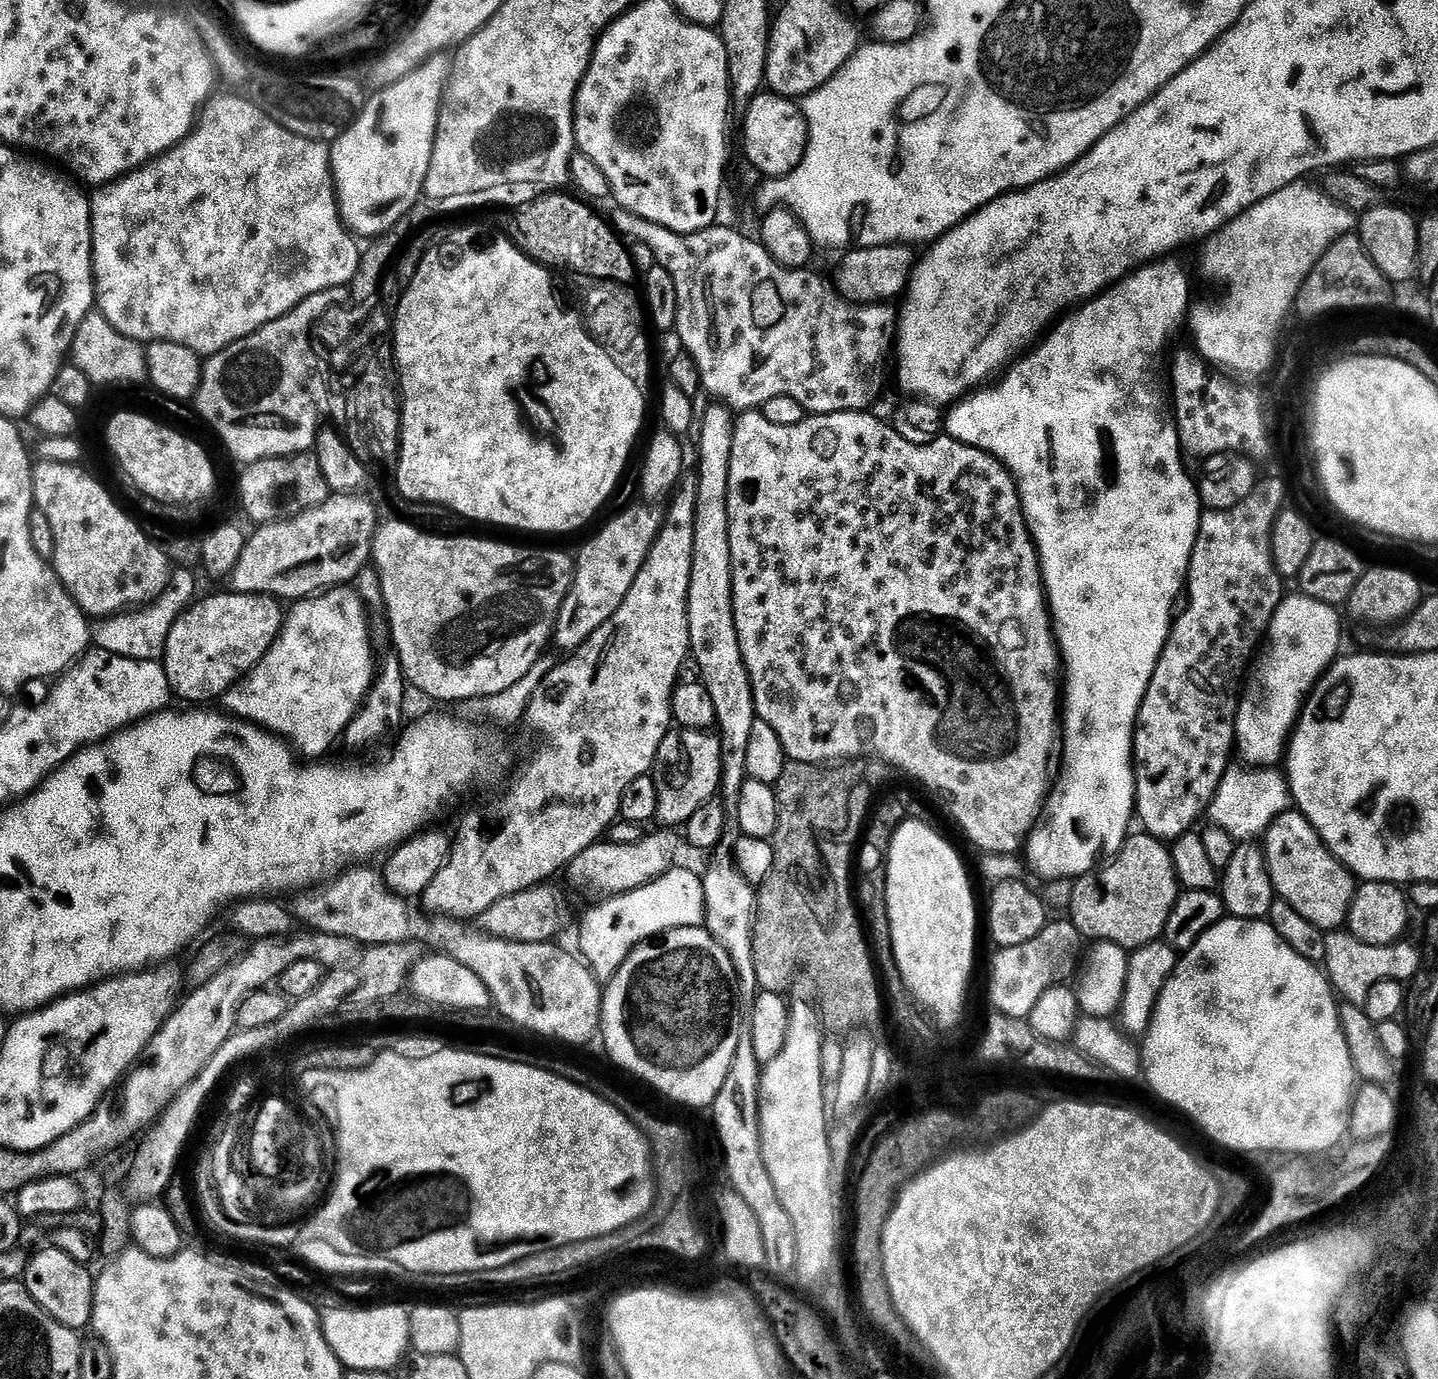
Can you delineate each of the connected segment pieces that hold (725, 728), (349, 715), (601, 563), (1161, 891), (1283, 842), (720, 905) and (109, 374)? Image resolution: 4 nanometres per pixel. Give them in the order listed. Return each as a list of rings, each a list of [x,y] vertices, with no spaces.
[[[712,402],[704,412],[703,416],[701,413],[700,421],[698,424],[698,430],[700,428],[700,438],[698,440],[698,474],[696,474],[697,488],[696,488],[696,510],[695,510],[695,526],[694,526],[694,553],[691,559],[691,582],[688,587],[687,594],[687,624],[690,630],[691,640],[691,655],[693,661],[696,660],[698,668],[700,670],[700,682],[704,685],[708,694],[714,703],[714,710],[716,716],[716,726],[718,734],[721,738],[721,748],[723,750],[723,774],[721,776],[720,785],[720,801],[724,807],[727,819],[736,819],[738,816],[738,810],[740,809],[741,802],[741,791],[744,788],[744,784],[747,780],[746,768],[746,751],[747,751],[747,740],[750,739],[750,731],[753,726],[753,722],[757,720],[756,714],[756,703],[753,698],[752,683],[749,680],[749,672],[746,670],[745,660],[742,658],[741,646],[738,642],[738,634],[736,623],[734,622],[734,610],[733,610],[733,572],[732,563],[730,562],[730,538],[729,538],[729,508],[728,508],[728,488],[729,488],[729,464],[730,464],[730,451],[733,449],[733,430],[735,428],[734,414],[733,411],[721,402]]]
[[[341,586],[323,593],[326,608],[320,614],[348,614],[348,618],[328,620],[328,640],[302,640],[302,636],[292,632],[290,624],[284,624],[270,650],[236,687],[224,693],[223,711],[247,720],[250,724],[257,724],[259,728],[267,728],[269,732],[290,742],[301,757],[320,758],[316,756],[326,755],[332,743],[343,737],[348,725],[361,711],[360,703],[367,698],[372,688],[372,679],[376,676],[376,660],[368,653],[368,612],[364,609],[363,598],[354,589],[352,586]]]
[[[640,502],[637,508],[628,508],[625,512],[618,513],[593,540],[585,542],[580,557],[578,555],[575,557],[572,588],[568,591],[566,602],[562,604],[560,616],[556,619],[556,631],[554,633],[554,640],[564,640],[564,650],[579,648],[624,604],[626,594],[630,594],[630,586],[634,582],[638,570],[644,564],[644,560],[653,555],[652,543],[661,535],[661,513],[656,513],[652,508],[655,507]]]
[[[1129,835],[1118,855],[1111,857],[1095,874],[1079,877],[1071,885],[1066,912],[1089,941],[1104,941],[1135,950],[1157,943],[1164,935],[1166,918],[1174,910],[1182,885],[1176,878],[1169,845],[1154,836],[1139,835]]]
[[[1299,810],[1283,813],[1273,821],[1262,836],[1262,847],[1264,859],[1268,861],[1268,873],[1279,899],[1290,902],[1290,906],[1294,906],[1294,910],[1298,910],[1302,918],[1314,922],[1314,926],[1318,926],[1326,934],[1343,929],[1347,925],[1348,911],[1358,887],[1357,877],[1353,876],[1352,871],[1324,845],[1322,837]]]
[[[720,853],[702,876],[704,882],[704,926],[712,937],[730,954],[737,977],[737,1005],[750,1010],[757,1000],[760,987],[753,956],[753,926],[756,923],[755,887],[734,865],[731,855]]]
[[[93,310],[82,318],[74,334],[70,353],[71,363],[92,380],[93,385],[100,384],[140,384],[148,380],[148,354],[145,345],[138,340],[126,338],[98,310]]]

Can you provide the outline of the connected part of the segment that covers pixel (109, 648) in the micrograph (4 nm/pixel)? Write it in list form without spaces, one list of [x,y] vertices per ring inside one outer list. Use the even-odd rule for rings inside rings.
[[[180,570],[175,573],[174,586],[163,592],[157,600],[145,604],[135,610],[129,610],[121,615],[104,618],[100,625],[94,628],[95,647],[106,650],[110,654],[118,654],[122,658],[135,660],[160,660],[164,655],[164,647],[172,624],[197,599],[196,575],[192,570]]]

